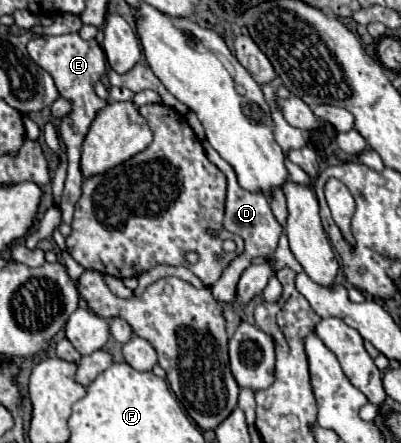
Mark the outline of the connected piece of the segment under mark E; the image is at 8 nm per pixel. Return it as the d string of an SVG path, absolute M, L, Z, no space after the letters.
M64 33L64 35L42 35L42 37L34 37L28 41L28 55L32 57L32 61L36 61L44 71L48 71L60 91L62 97L72 101L72 113L68 117L62 119L58 133L66 143L66 155L68 155L68 175L66 175L66 185L64 185L64 193L62 193L62 201L60 201L60 211L62 211L62 221L64 223L72 223L72 215L74 215L74 205L80 199L80 185L82 185L82 171L80 171L80 149L82 149L82 141L90 129L90 123L94 121L98 109L102 109L106 105L106 101L102 101L100 97L96 97L94 93L94 83L102 77L104 69L106 69L106 57L102 47L96 43L96 39L92 41L84 41L78 33Z

